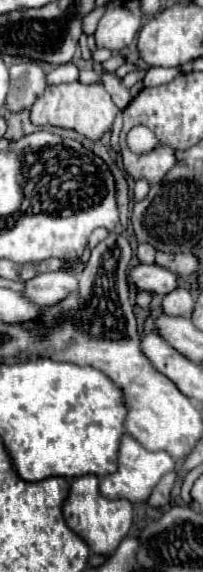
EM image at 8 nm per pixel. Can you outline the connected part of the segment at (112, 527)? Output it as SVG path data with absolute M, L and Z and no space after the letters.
M83 475L73 479L69 497L63 505L67 525L89 545L95 555L111 555L121 539L129 533L133 523L133 505L127 499L107 499L99 493L99 479L95 475Z

